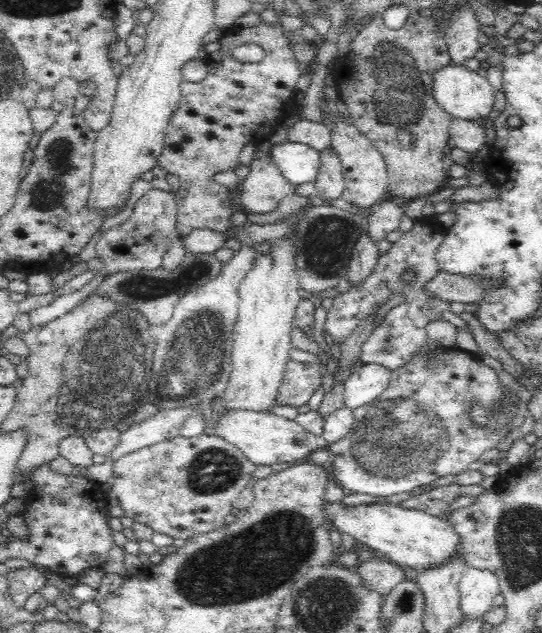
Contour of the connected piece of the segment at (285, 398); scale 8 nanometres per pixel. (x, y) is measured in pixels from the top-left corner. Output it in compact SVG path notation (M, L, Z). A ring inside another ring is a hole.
M288 360L283 381L277 390L274 404L300 407L310 401L323 383L324 368L315 363Z

